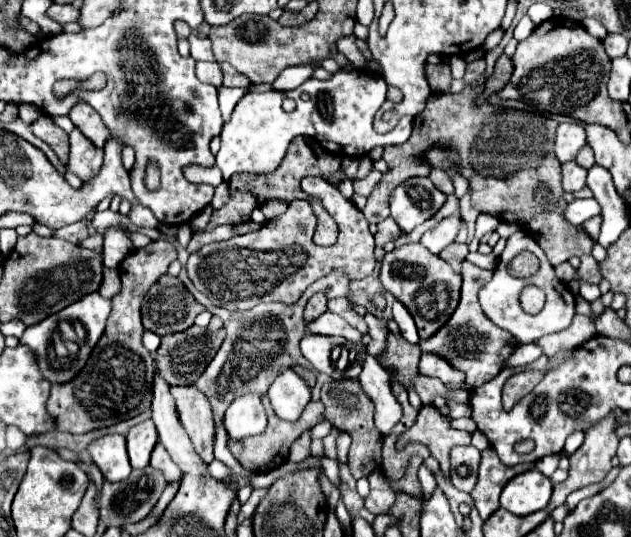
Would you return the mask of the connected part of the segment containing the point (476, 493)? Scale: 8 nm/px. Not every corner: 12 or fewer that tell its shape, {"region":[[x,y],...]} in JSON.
{"region":[[489,447],[481,453],[479,481],[471,497],[481,519],[499,507],[509,479],[535,463],[505,467]]}

